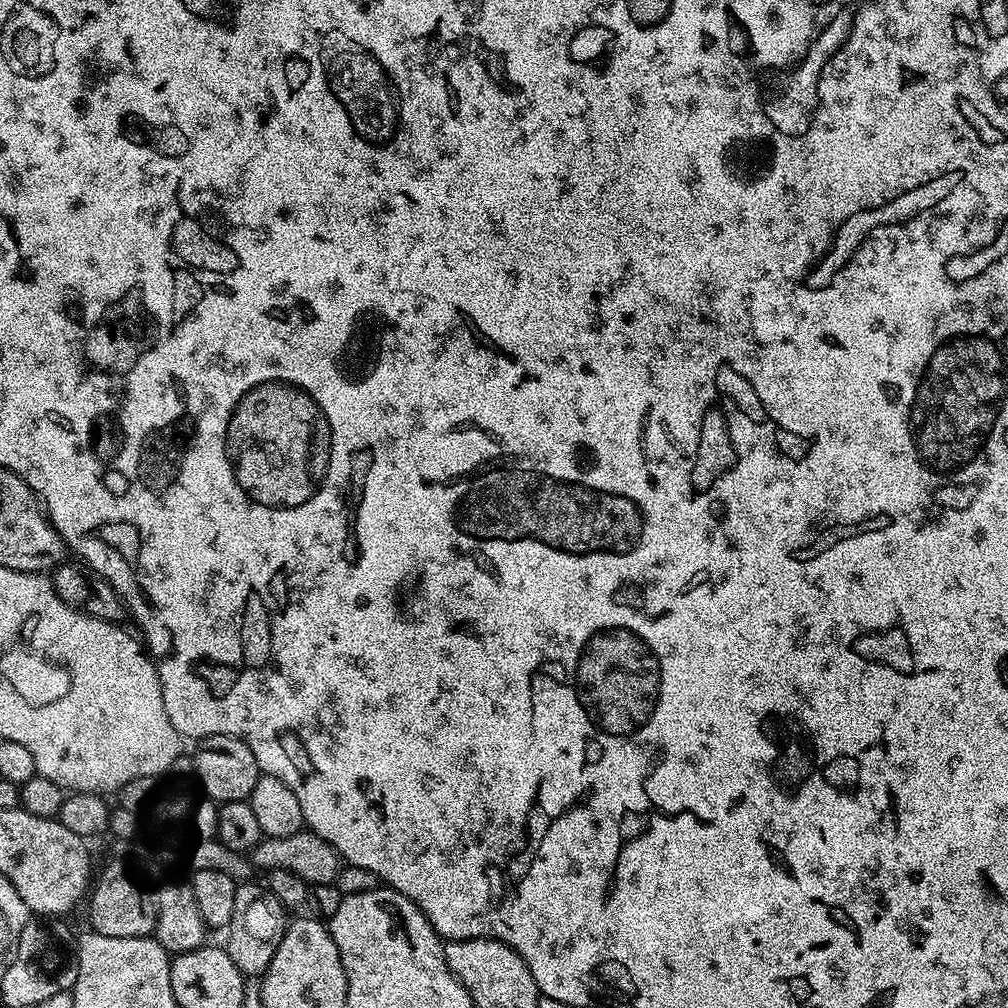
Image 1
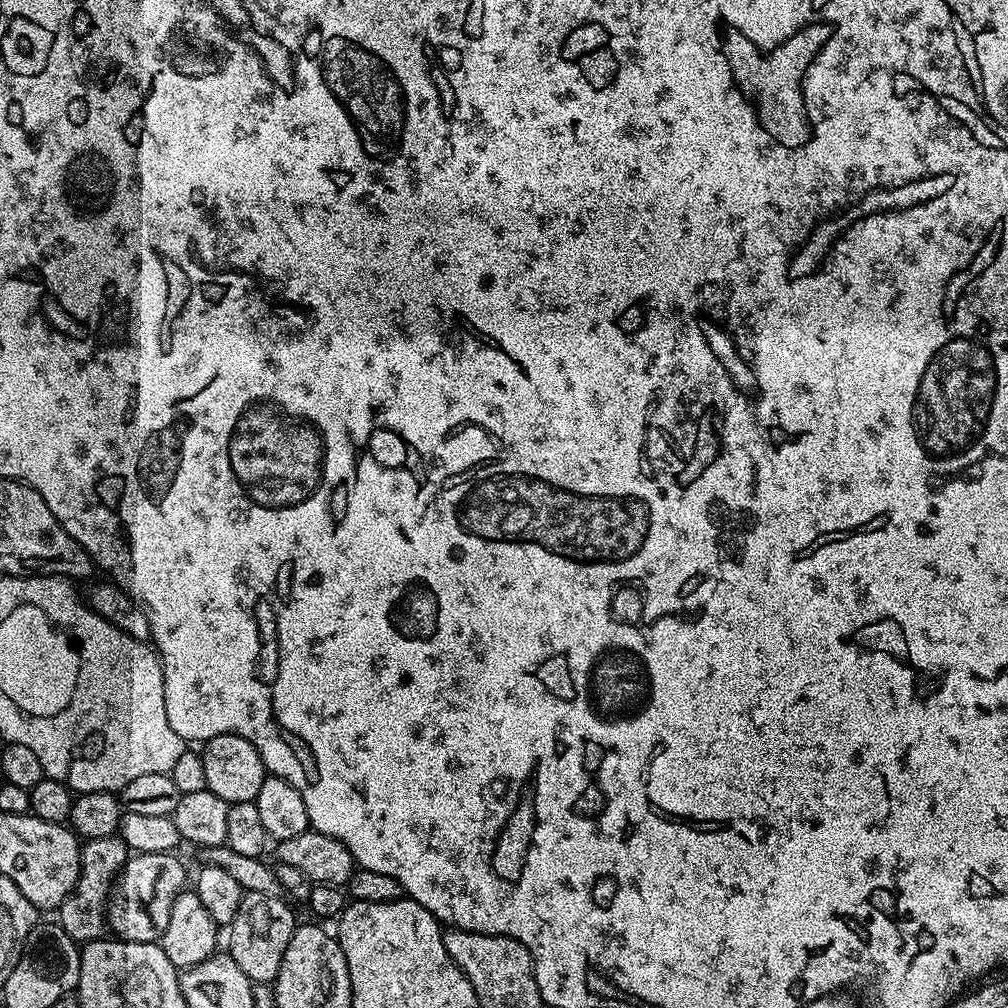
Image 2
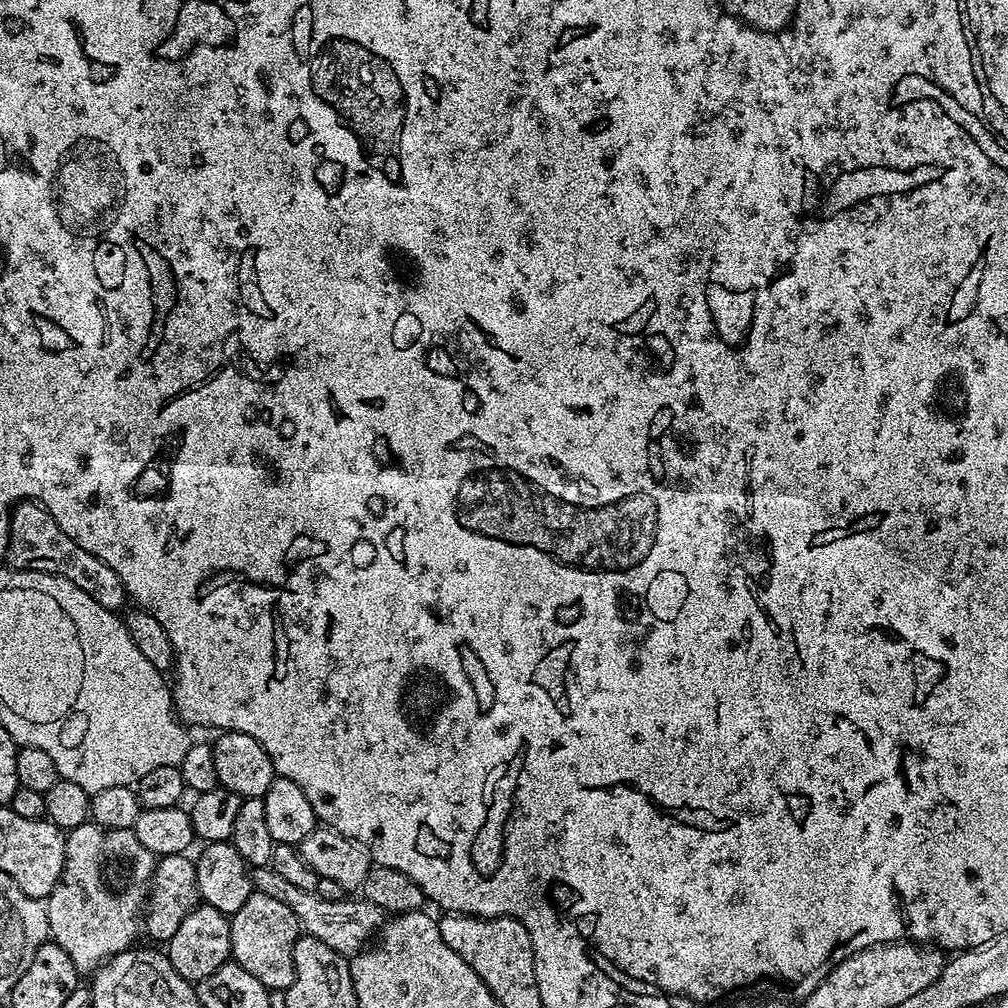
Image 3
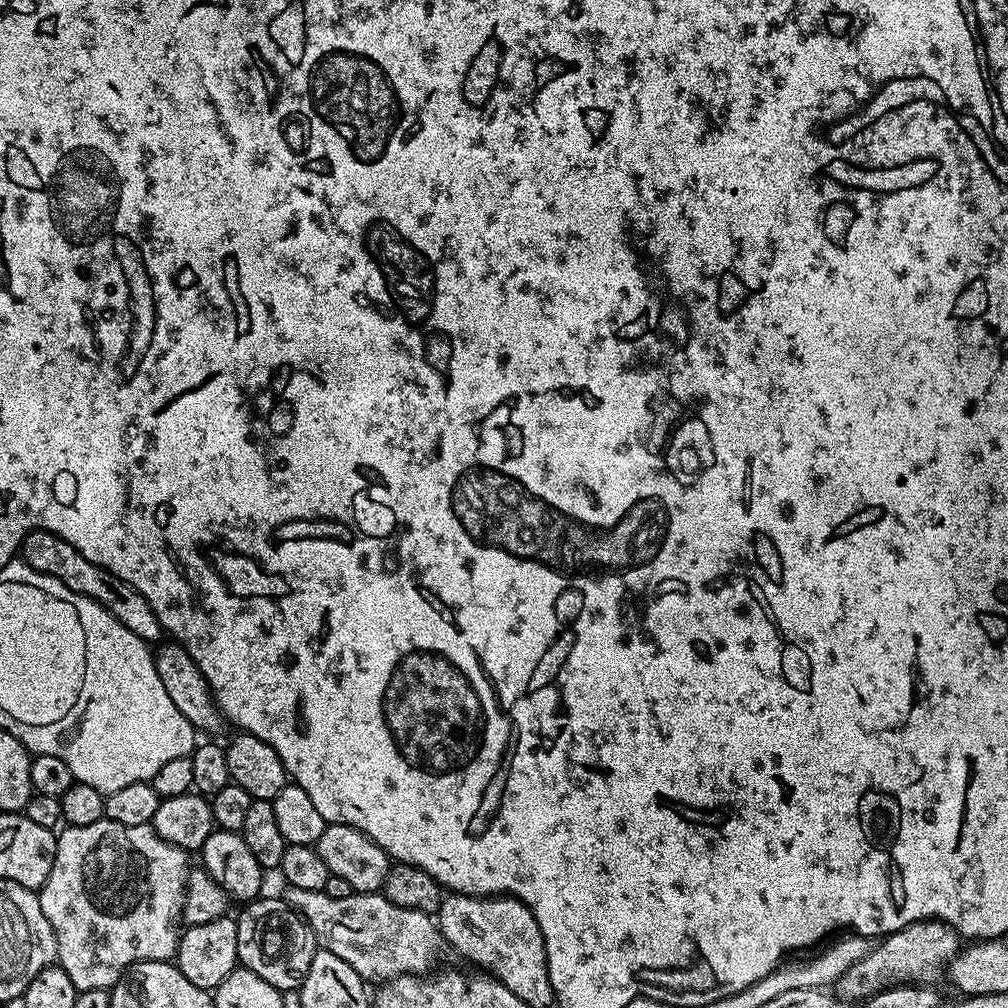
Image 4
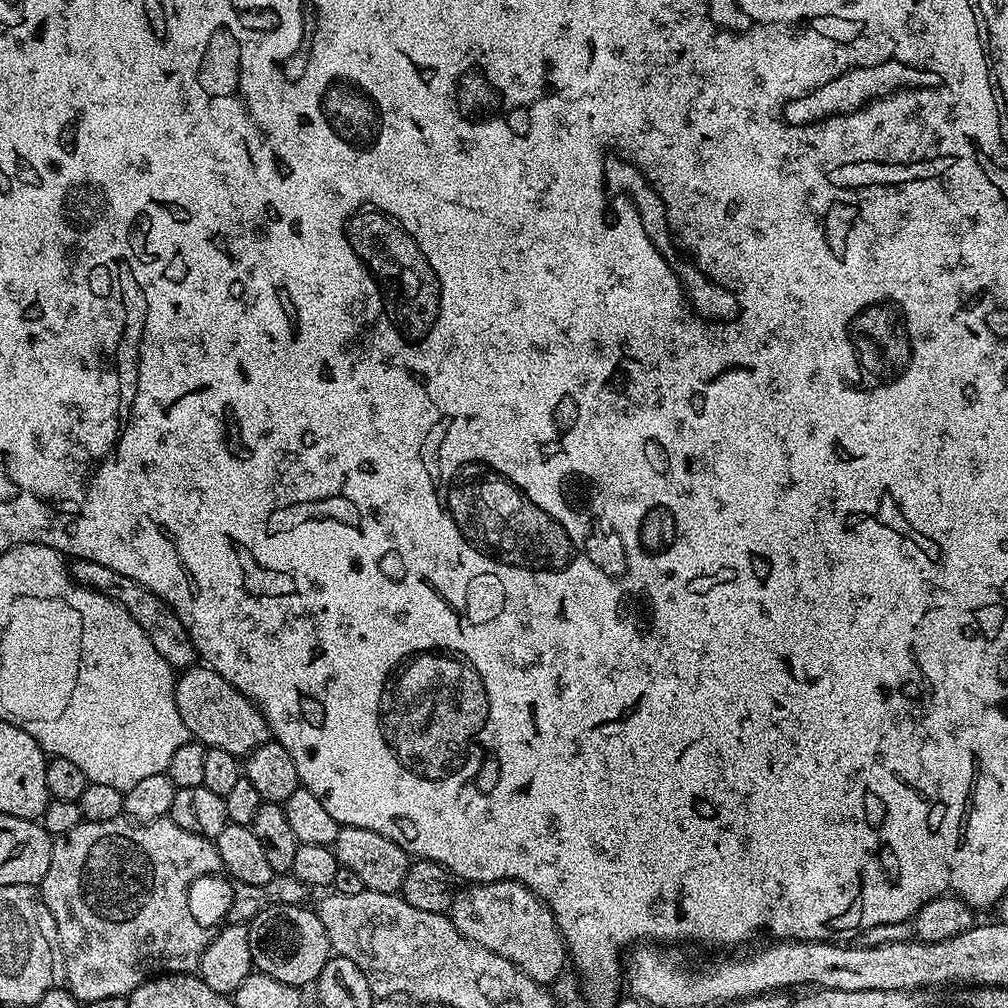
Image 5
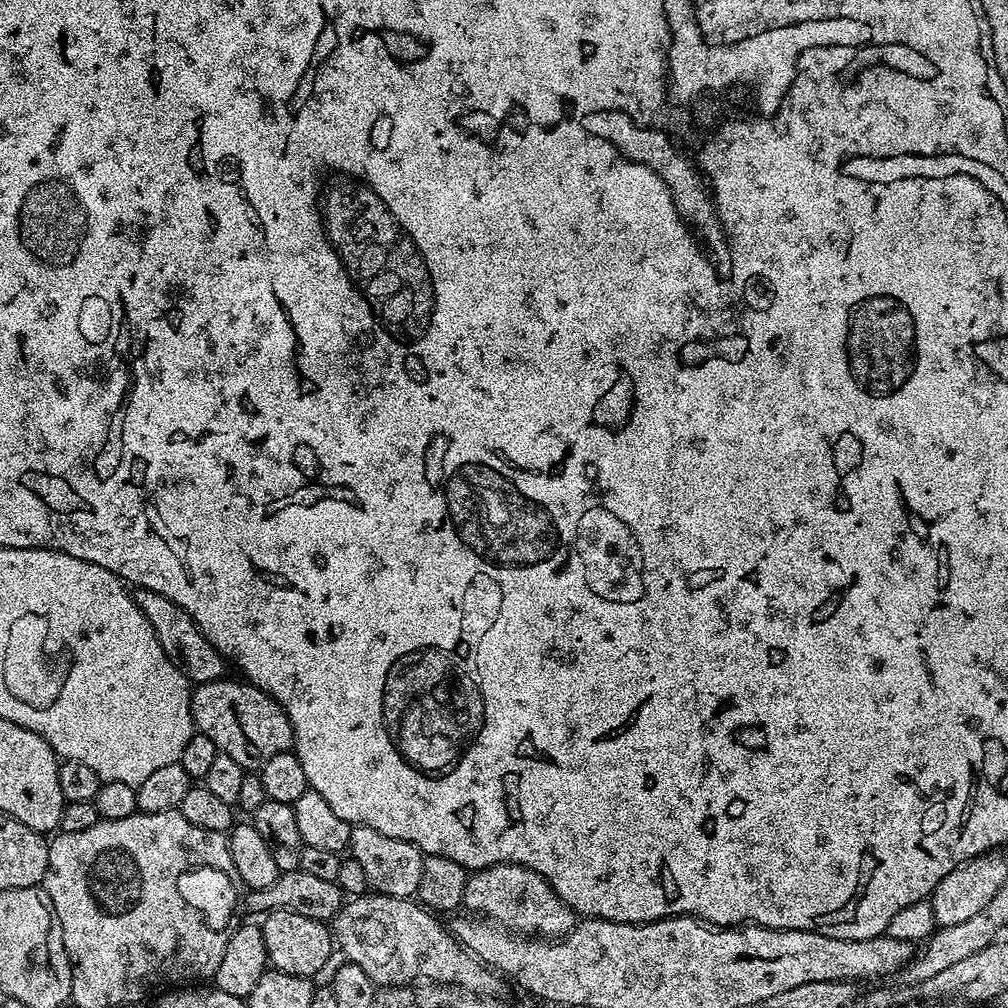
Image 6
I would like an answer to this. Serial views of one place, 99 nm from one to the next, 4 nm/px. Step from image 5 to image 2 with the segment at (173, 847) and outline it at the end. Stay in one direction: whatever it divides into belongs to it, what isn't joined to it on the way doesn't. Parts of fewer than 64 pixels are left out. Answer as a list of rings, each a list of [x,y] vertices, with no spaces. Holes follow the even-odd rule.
[[[119,835],[110,838],[98,838],[87,841],[80,849],[80,873],[74,890],[61,902],[58,909],[58,923],[70,938],[77,942],[99,940],[106,932],[108,898],[112,895],[112,886],[130,855]]]

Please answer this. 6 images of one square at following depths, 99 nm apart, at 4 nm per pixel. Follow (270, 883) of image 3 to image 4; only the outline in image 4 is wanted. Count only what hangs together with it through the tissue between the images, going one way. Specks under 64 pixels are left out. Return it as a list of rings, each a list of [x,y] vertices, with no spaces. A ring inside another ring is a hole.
[[[286,886],[283,891],[282,898],[311,926],[317,945],[353,966],[366,982],[381,984],[400,976],[423,975],[429,971],[427,968],[435,960],[436,954],[445,949],[444,936],[429,913],[396,906],[383,893],[353,893],[349,898],[332,898],[324,891],[297,887]]]

